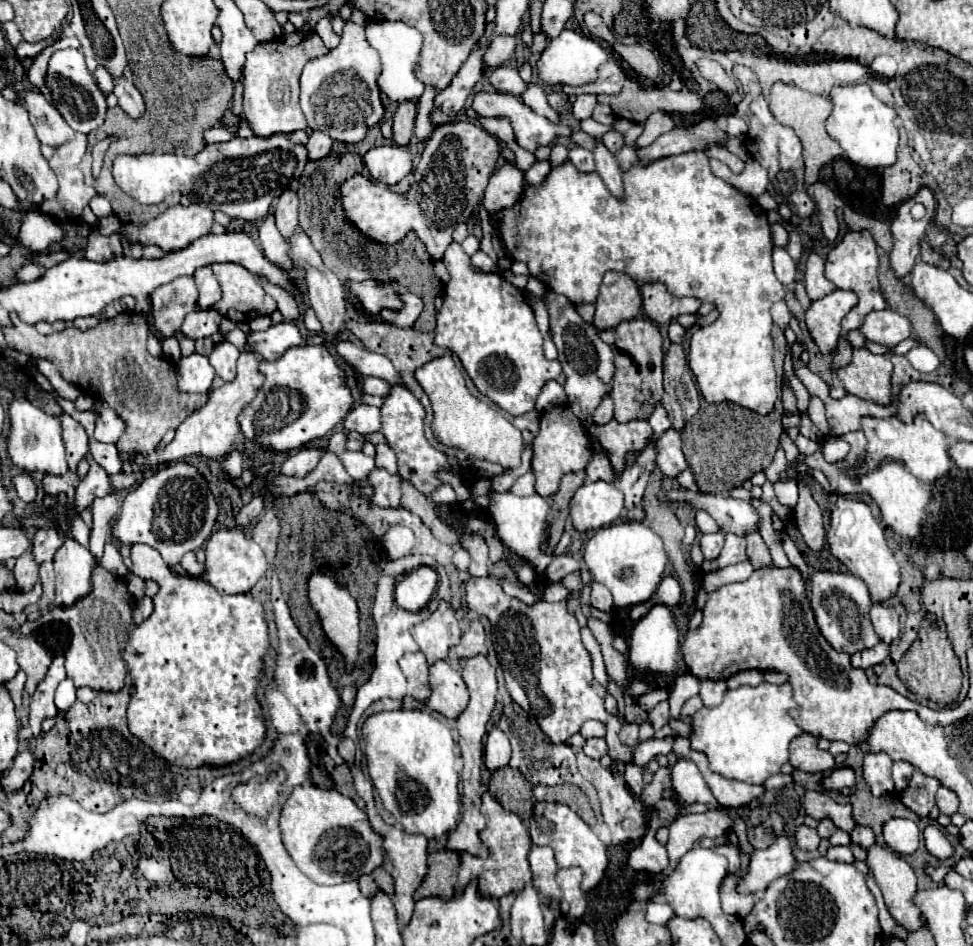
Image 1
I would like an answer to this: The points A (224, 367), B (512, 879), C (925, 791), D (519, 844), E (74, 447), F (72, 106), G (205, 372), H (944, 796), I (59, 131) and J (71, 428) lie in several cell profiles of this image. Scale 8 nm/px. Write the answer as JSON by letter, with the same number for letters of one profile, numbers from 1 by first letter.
{"A":1,"B":2,"C":3,"D":2,"E":4,"F":5,"G":6,"H":7,"I":8,"J":4}

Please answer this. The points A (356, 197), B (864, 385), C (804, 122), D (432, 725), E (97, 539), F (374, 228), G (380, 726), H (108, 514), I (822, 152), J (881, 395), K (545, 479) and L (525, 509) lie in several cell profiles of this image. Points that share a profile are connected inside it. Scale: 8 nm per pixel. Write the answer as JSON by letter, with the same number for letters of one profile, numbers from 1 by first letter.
{"A":1,"B":2,"C":3,"D":4,"E":5,"F":1,"G":4,"H":5,"I":3,"J":2,"K":6,"L":7}

